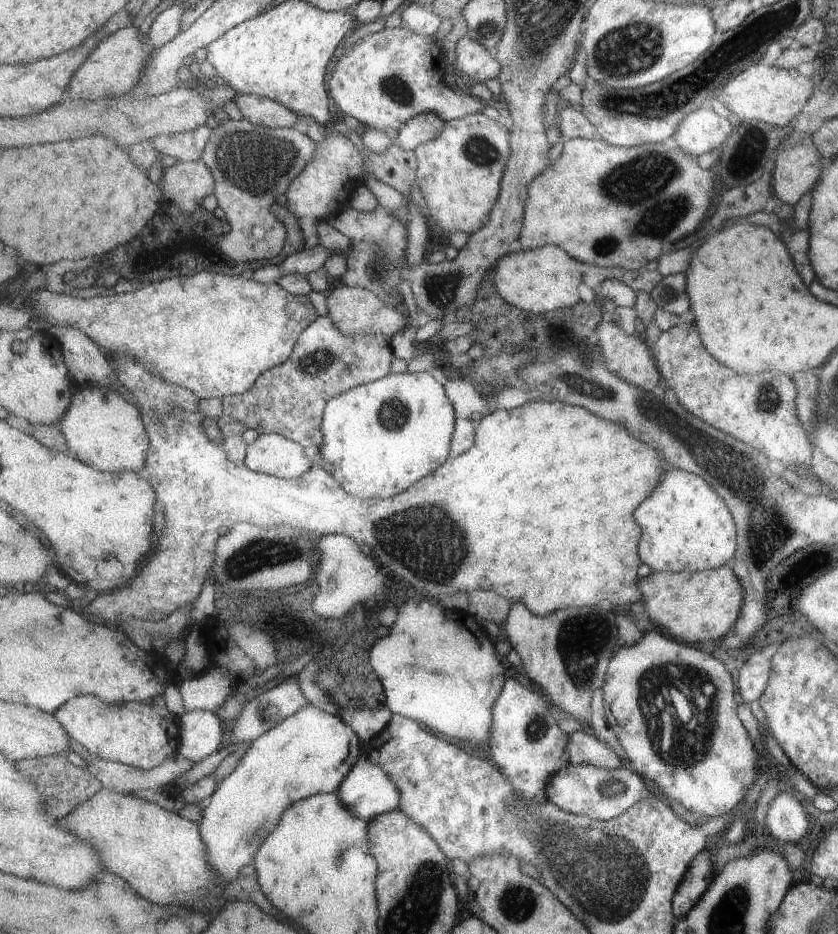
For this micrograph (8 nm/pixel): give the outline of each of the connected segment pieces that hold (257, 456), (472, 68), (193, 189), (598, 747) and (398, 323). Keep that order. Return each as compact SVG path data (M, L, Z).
M279 433L259 435L248 445L245 466L282 479L298 479L312 467L303 447Z
M467 36L458 42L455 68L465 83L484 83L489 78L498 78L502 66L494 52Z
M203 159L178 160L163 172L162 191L165 198L174 202L181 210L197 210L201 202L216 192L213 171Z
M589 731L571 733L568 736L568 751L570 762L574 765L588 764L604 769L623 767L618 754Z
M335 283L332 290L327 294L328 315L334 325L347 336L366 335L377 333L391 338L396 332L402 331L408 320L403 304L398 307L383 302L377 295L363 287L350 287L342 283Z

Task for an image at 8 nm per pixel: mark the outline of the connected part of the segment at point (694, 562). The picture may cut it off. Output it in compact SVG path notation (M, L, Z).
M669 468L667 476L657 486L657 492L653 492L653 496L649 496L649 500L645 500L645 504L641 504L641 508L637 508L635 516L637 516L637 522L643 528L639 548L641 560L654 571L675 571L678 573L689 571L696 573L703 571L703 568L707 568L707 566L709 568L711 566L721 566L733 556L735 525L731 516L729 516L727 506L717 498L715 492L711 492L709 484L689 471Z

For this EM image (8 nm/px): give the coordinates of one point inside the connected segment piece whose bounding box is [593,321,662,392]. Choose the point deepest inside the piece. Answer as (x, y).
(627, 356)

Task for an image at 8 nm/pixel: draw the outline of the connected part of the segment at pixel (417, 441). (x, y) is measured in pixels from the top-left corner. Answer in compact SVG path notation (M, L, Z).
M429 371L391 373L329 401L321 425L321 467L351 496L390 499L447 462L457 419L445 388Z

